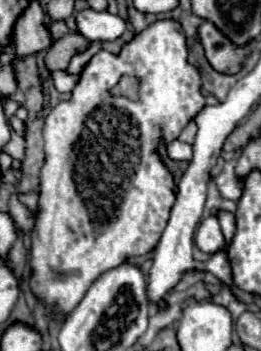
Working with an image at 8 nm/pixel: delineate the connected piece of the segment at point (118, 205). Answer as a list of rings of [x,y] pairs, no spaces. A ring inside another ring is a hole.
[[[159,20],[159,22],[151,24],[147,30],[143,30],[141,34],[137,34],[129,44],[125,44],[119,56],[99,50],[89,60],[89,64],[83,68],[83,72],[79,74],[79,82],[75,84],[71,98],[59,102],[45,118],[45,126],[43,126],[45,162],[43,162],[41,174],[39,174],[39,202],[37,202],[37,212],[35,212],[35,228],[31,232],[31,280],[29,280],[29,286],[31,286],[33,296],[39,302],[43,302],[49,310],[61,314],[63,320],[73,312],[73,308],[81,302],[81,298],[85,296],[89,286],[103,272],[121,266],[131,256],[143,256],[143,254],[149,254],[151,250],[155,250],[155,246],[167,226],[167,220],[171,216],[171,208],[175,204],[175,178],[173,178],[173,172],[169,170],[169,166],[165,166],[165,162],[157,154],[157,148],[165,140],[165,134],[171,136],[171,132],[177,132],[177,136],[179,136],[179,132],[187,126],[187,122],[193,120],[195,114],[205,106],[205,98],[201,96],[199,90],[201,90],[201,78],[199,78],[197,68],[187,62],[187,44],[185,44],[185,34],[183,34],[181,26],[175,20]],[[123,74],[139,78],[139,100],[129,100],[129,98],[111,94],[111,88],[119,82],[119,78]]]

